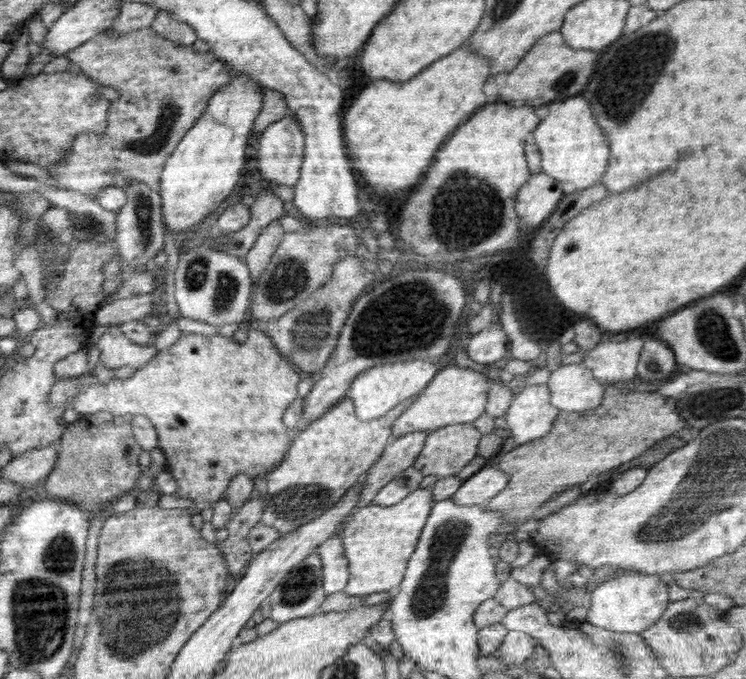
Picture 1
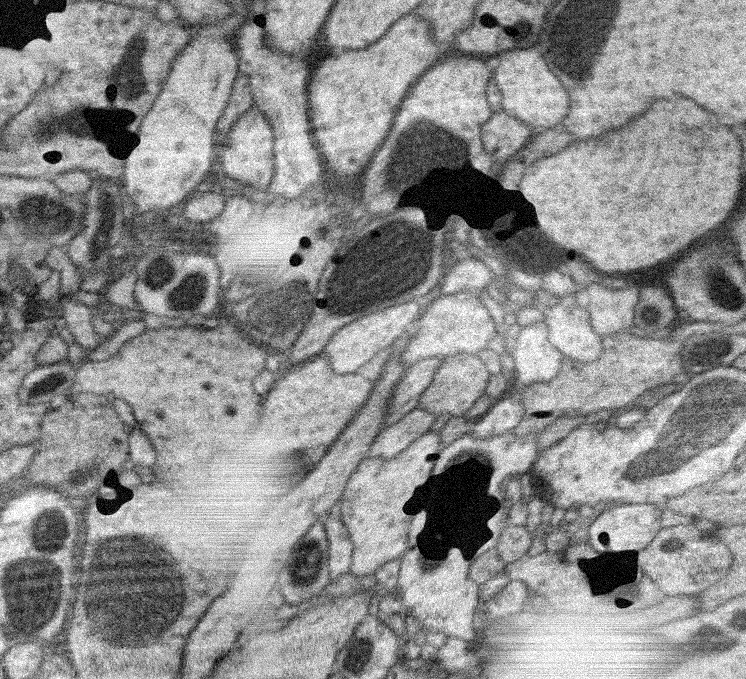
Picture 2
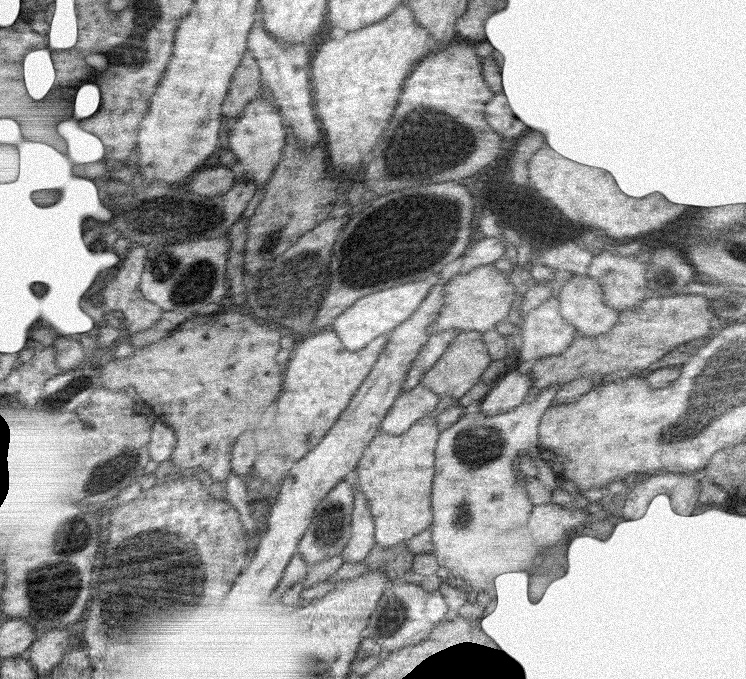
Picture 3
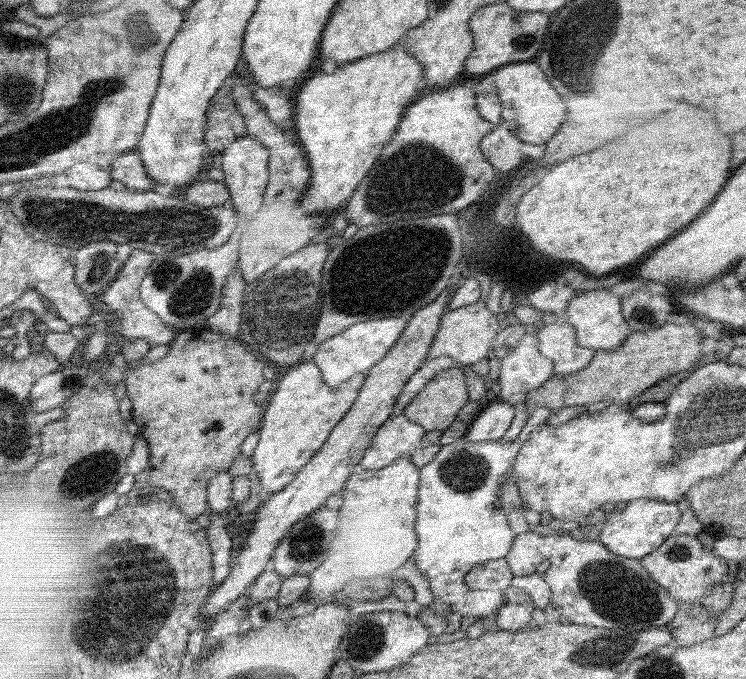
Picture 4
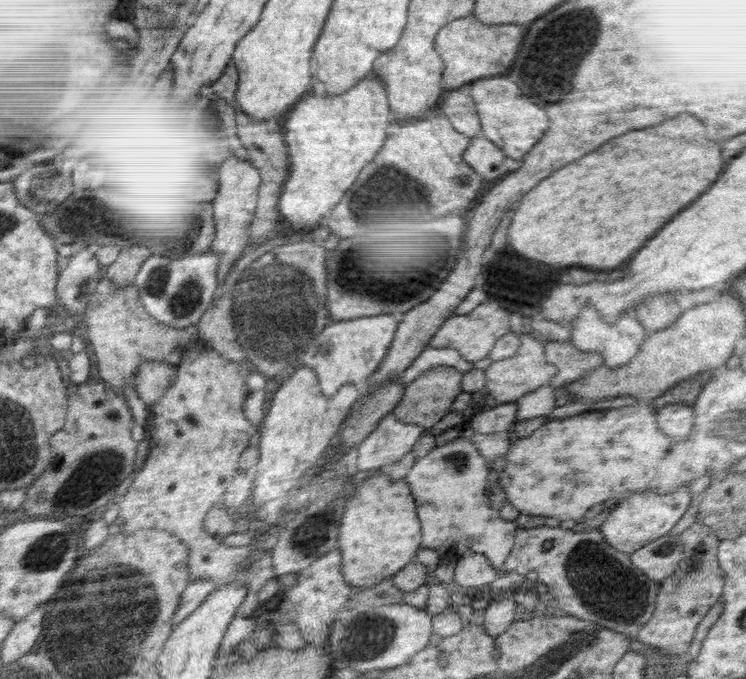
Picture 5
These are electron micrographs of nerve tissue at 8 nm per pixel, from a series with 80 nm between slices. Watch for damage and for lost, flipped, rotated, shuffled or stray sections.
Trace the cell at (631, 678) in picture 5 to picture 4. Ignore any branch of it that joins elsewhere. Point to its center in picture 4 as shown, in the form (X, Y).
(737, 678)

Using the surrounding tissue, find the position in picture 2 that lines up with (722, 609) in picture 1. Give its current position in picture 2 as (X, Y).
(712, 529)

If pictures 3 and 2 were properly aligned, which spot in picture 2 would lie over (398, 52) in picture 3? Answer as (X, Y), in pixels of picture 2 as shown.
(398, 73)

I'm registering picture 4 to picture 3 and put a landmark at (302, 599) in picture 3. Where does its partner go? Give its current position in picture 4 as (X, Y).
(273, 612)

